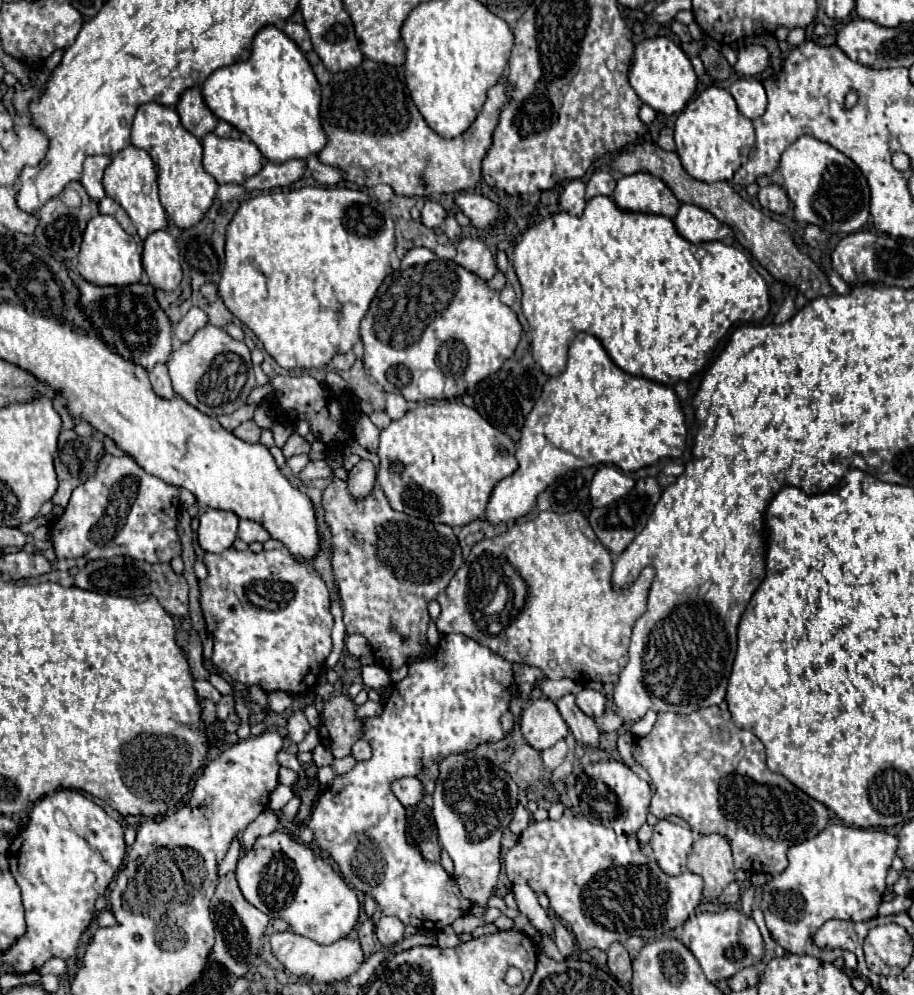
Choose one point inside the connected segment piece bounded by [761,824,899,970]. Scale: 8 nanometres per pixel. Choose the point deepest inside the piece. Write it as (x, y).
(840, 873)

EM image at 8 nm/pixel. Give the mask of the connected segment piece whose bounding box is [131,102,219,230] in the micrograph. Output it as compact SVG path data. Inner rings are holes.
M157 102L143 104L137 110L137 116L135 116L135 122L131 128L131 144L147 150L149 156L153 158L157 172L159 172L157 184L159 184L161 204L163 204L169 220L181 230L191 228L197 222L201 222L215 200L215 192L217 192L219 184L211 174L205 172L205 168L201 164L201 156L203 156L201 142L199 142L199 138L189 134L181 126L181 120L179 120L175 108L161 106Z

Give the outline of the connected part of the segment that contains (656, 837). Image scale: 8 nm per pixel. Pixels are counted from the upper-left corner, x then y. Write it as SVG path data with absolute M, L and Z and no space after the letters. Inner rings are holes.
M659 820L653 826L653 838L649 844L665 874L679 876L687 870L687 856L693 846L693 834L689 828L677 826L669 820Z

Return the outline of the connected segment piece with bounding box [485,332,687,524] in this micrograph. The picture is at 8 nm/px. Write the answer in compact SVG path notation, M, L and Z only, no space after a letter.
M579 332L569 346L567 370L545 382L541 398L527 416L517 450L519 468L493 488L485 520L507 524L529 514L535 498L573 468L613 464L633 472L661 458L679 458L687 426L677 402L673 388L623 372L595 336Z

